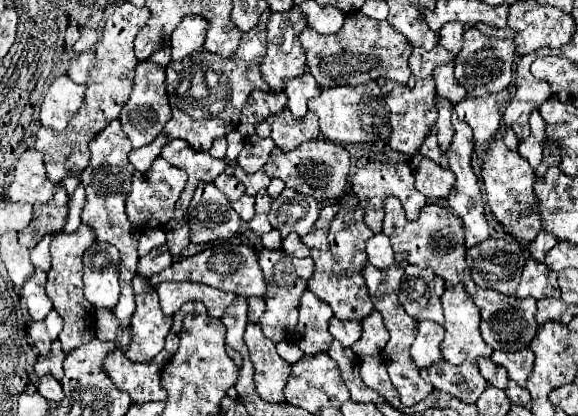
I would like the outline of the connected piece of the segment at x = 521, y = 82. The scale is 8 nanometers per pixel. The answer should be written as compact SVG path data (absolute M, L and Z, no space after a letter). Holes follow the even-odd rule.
M531 53L521 57L516 68L516 91L513 99L507 103L503 112L503 121L515 129L517 137L523 141L529 137L529 115L533 109L539 109L549 97L551 89L545 81L536 80L530 73L530 65L535 57L555 56ZM521 73L521 77L519 77Z

